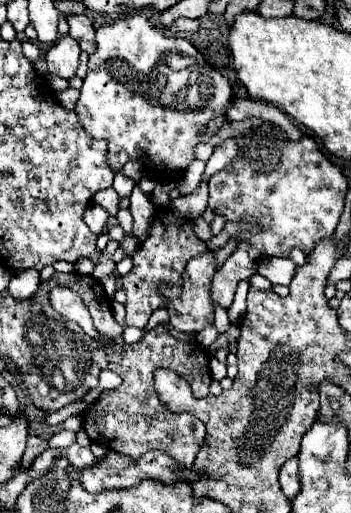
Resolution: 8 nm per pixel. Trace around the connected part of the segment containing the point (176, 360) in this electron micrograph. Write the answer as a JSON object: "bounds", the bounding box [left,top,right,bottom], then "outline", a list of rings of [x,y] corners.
{"bounds":[82,325,212,469],"outline":[[[158,325],[146,331],[144,337],[136,343],[130,343],[130,345],[124,343],[122,357],[114,355],[110,339],[104,337],[102,343],[108,351],[108,363],[110,363],[108,369],[122,377],[122,385],[112,391],[100,393],[100,397],[84,411],[82,431],[94,443],[100,443],[106,449],[126,455],[132,461],[138,461],[140,455],[148,451],[162,451],[172,459],[176,459],[178,467],[190,469],[200,449],[200,443],[204,441],[204,435],[206,435],[204,423],[190,413],[168,413],[168,409],[160,405],[156,399],[152,373],[158,367],[172,369],[190,383],[194,397],[206,397],[208,385],[212,381],[210,367],[208,367],[208,351],[198,341],[174,339],[172,335],[168,335],[166,325]]]}

